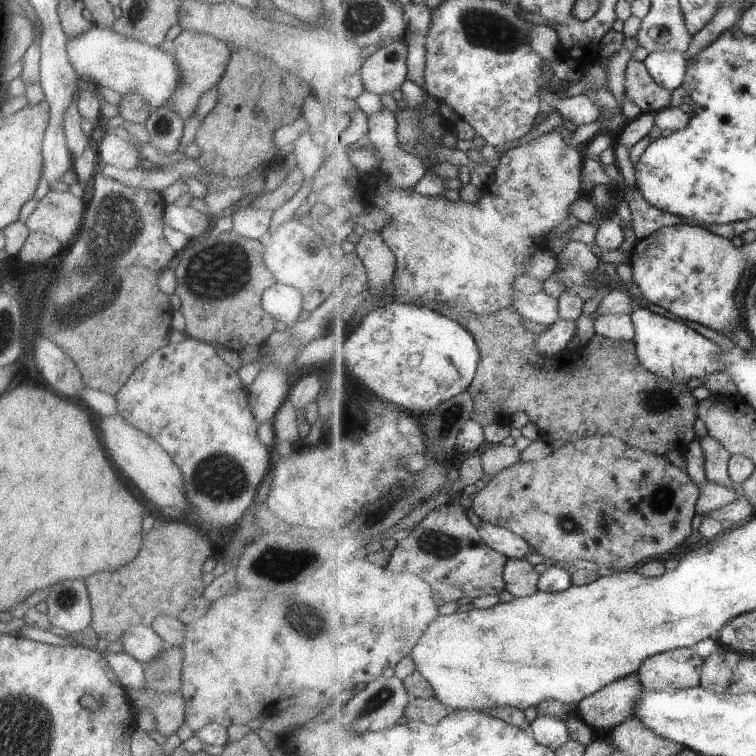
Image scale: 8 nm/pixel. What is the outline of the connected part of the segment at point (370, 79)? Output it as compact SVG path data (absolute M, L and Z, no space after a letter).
M399 39L383 48L372 50L361 69L367 92L391 94L408 79L408 44Z

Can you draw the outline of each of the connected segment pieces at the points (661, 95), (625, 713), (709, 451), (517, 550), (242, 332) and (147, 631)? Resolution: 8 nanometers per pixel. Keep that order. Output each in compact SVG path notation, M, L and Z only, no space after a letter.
M629 60L625 68L625 96L651 114L670 106L673 92L657 84L644 61Z
M637 674L617 679L584 698L577 706L576 715L592 731L613 730L635 716L637 700L641 700L643 688Z
M711 434L701 436L698 438L698 442L703 452L707 479L713 480L717 484L723 484L727 488L738 488L740 490L741 485L733 482L733 478L729 476L729 463L732 454L725 448L725 445Z
M482 522L479 530L485 542L503 556L507 556L508 559L514 558L515 560L525 561L529 554L536 552L527 540L506 528Z
M212 231L193 241L179 254L175 266L174 294L180 300L178 311L184 320L184 335L214 347L223 347L233 352L243 351L246 347L262 346L265 339L275 330L274 318L261 308L261 293L265 288L273 286L277 281L275 276L263 264L263 249L261 240L239 236L233 231Z
M144 624L125 628L125 632L121 633L119 642L121 642L125 653L143 665L147 664L149 660L157 658L164 645L161 638L155 634L155 631Z

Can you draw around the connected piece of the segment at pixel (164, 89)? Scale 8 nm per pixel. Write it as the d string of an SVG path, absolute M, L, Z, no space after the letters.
M92 23L83 34L67 38L67 58L78 76L87 76L93 87L105 87L120 95L139 94L147 100L150 110L159 108L173 94L179 82L179 68L171 54L149 46L140 36L113 32L109 27Z

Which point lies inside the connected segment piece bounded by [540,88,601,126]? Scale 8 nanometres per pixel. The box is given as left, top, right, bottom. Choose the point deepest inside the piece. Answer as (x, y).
(580, 110)

